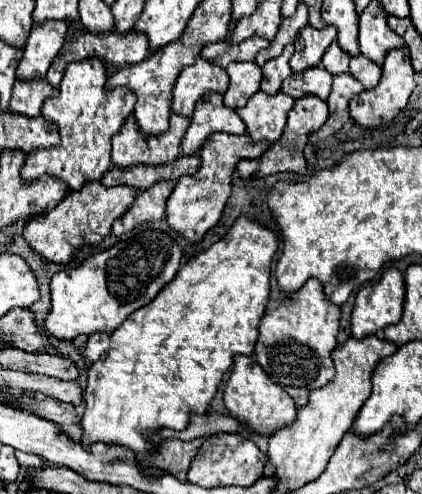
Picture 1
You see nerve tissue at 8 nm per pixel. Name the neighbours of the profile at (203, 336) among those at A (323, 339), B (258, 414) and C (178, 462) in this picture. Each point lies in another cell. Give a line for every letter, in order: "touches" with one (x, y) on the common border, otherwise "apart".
A: touches (258, 329)
B: touches (238, 354)
C: touches (146, 453)

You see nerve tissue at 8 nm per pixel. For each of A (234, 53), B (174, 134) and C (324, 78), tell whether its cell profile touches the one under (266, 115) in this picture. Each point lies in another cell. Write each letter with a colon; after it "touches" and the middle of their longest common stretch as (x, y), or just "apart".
A: apart
B: apart
C: touches (288, 94)

